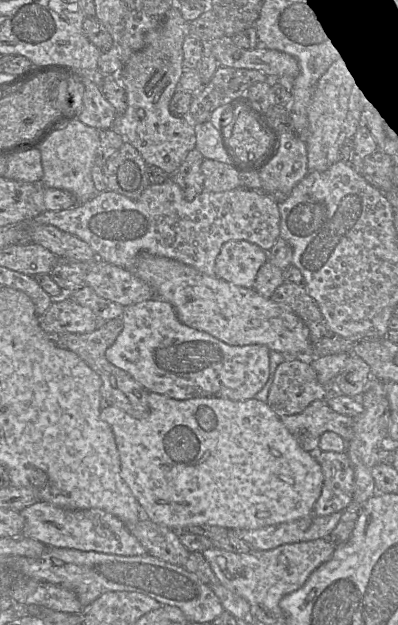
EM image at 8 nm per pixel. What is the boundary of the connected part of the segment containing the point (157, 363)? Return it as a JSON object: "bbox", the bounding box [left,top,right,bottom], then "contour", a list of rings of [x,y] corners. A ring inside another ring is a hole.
{"bbox":[106,298,270,401],"contour":[[[152,298],[125,306],[121,315],[123,329],[106,349],[106,359],[126,371],[147,391],[177,400],[197,397],[218,397],[234,401],[255,398],[266,385],[270,375],[270,349],[266,345],[229,345],[207,332],[183,324],[174,307],[167,301]]]}

